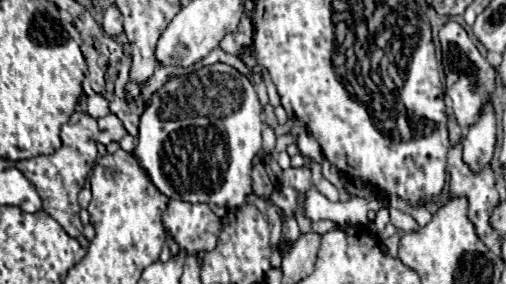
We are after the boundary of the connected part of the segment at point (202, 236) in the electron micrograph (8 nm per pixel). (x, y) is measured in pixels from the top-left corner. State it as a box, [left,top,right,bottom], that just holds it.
[162,200,220,254]

